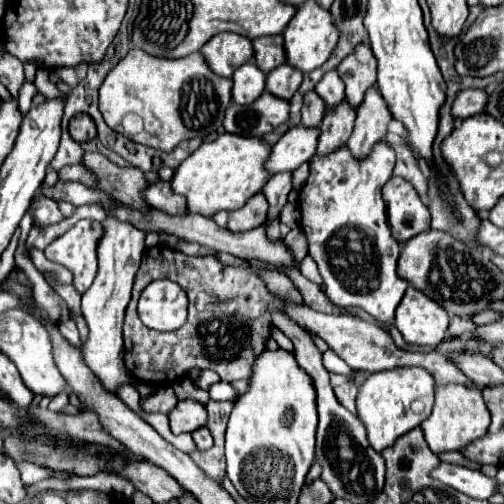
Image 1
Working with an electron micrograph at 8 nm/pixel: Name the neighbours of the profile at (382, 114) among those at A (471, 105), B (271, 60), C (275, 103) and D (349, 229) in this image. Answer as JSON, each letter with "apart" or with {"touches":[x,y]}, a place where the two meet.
{"A":"apart","B":"apart","C":"apart","D":{"touches":[366,156]}}

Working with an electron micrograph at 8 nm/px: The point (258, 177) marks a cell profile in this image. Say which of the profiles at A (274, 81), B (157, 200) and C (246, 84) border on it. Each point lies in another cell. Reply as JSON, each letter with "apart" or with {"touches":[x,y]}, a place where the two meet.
{"A":"apart","B":{"touches":[180,195]},"C":"apart"}

